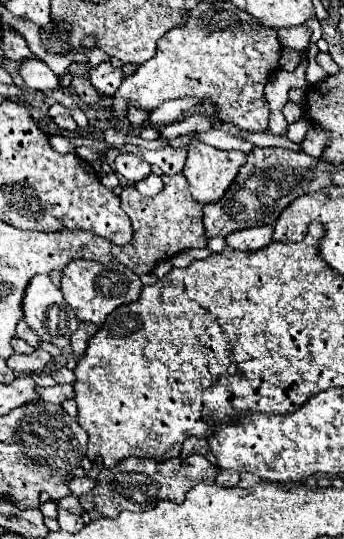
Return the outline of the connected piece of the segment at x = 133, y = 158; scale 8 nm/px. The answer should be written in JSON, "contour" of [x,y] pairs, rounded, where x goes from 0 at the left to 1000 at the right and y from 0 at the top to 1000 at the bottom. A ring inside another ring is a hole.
{"contour":[[[343,286],[331,301],[331,315],[384,341],[419,334],[442,319],[436,304],[395,286]]]}

